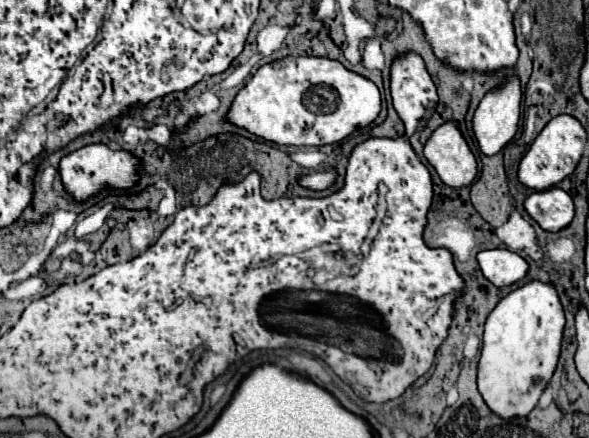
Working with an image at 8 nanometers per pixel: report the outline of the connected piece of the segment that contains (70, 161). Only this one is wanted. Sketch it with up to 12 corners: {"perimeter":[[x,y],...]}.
{"perimeter":[[104,144],[62,158],[74,200],[104,186],[132,188],[140,160]]}

